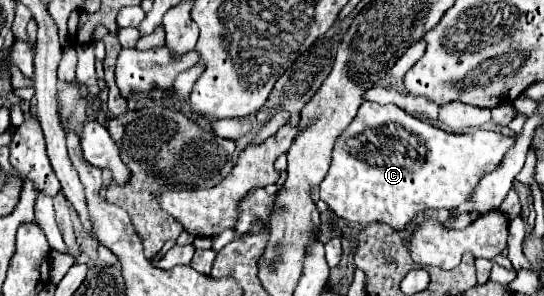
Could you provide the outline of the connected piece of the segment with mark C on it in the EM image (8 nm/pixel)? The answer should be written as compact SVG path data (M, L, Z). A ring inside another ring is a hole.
M363 102L357 116L337 138L329 172L319 184L319 196L337 218L357 224L385 222L405 230L409 222L429 208L457 208L477 182L497 168L515 136L477 130L449 134L433 124L421 122L401 108Z

